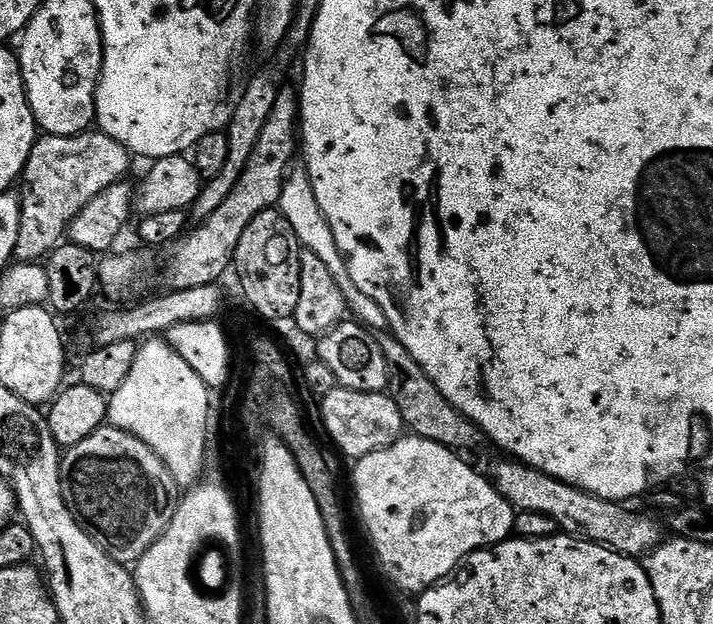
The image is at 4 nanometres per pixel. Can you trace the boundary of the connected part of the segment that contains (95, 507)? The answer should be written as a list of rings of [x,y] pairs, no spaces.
[[[110,438],[110,442],[114,442],[114,446],[110,446],[110,448],[112,448],[110,452],[118,452],[118,456],[92,456],[92,454],[90,454],[90,456],[78,458],[68,470],[60,470],[60,485],[62,486],[62,494],[64,495],[64,505],[72,511],[74,518],[84,527],[90,539],[93,540],[111,560],[117,560],[119,564],[125,566],[132,566],[135,565],[137,560],[142,559],[146,554],[146,550],[150,550],[152,543],[168,529],[170,517],[174,511],[174,499],[172,500],[172,495],[178,492],[178,485],[176,479],[168,472],[166,465],[163,464],[161,468],[156,468],[156,466],[150,466],[150,462],[156,462],[154,458],[148,458],[148,456],[144,458],[144,456],[140,456],[140,458],[136,460],[136,458],[130,458],[130,456],[126,456],[126,454],[120,454],[122,450],[116,446],[116,438]]]

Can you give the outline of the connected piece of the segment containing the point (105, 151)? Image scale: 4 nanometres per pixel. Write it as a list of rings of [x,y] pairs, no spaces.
[[[89,130],[78,136],[41,135],[32,147],[30,158],[24,167],[23,183],[28,183],[28,189],[22,192],[20,213],[22,222],[18,226],[18,246],[15,259],[20,262],[40,262],[47,257],[53,248],[65,239],[70,222],[85,206],[102,190],[112,184],[119,184],[128,172],[130,153],[114,138],[105,136],[99,130]]]

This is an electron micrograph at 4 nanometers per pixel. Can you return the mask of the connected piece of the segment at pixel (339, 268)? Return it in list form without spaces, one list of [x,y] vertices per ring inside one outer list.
[[[293,167],[284,177],[278,211],[284,215],[286,222],[290,222],[290,230],[294,230],[301,249],[314,254],[330,269],[330,275],[334,277],[334,282],[338,282],[338,287],[346,298],[349,313],[373,333],[383,333],[388,328],[386,314],[382,314],[382,306],[378,306],[378,302],[374,302],[374,298],[362,294],[362,290],[358,290],[354,278],[350,278],[348,263],[344,261],[344,255],[338,250],[338,242],[334,242],[334,230],[330,230],[330,222],[326,222],[326,214],[322,214],[322,206],[318,206],[318,198],[314,198],[314,186],[310,186],[307,168]]]

